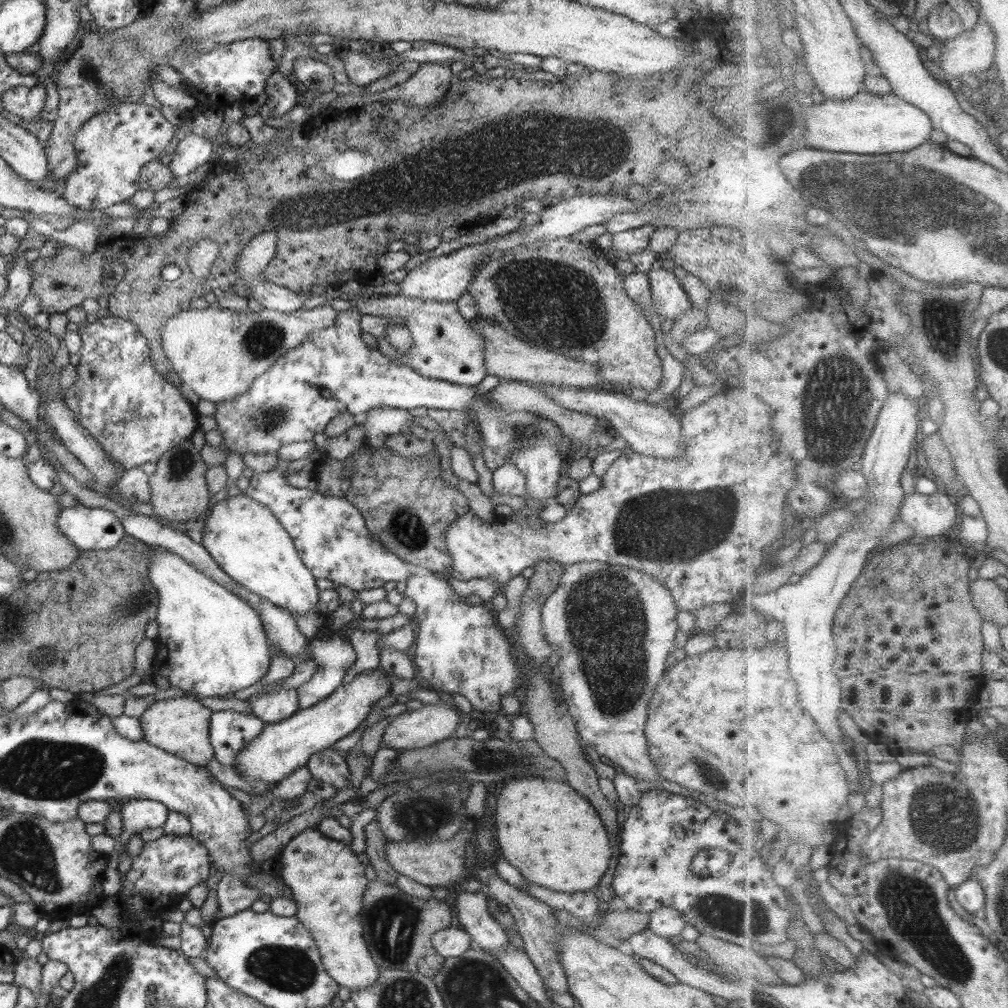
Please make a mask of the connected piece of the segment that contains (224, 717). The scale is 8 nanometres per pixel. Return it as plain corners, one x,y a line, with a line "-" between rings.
231,709
214,711
209,722
209,738
214,759
226,766
233,766
235,756
266,726
254,713

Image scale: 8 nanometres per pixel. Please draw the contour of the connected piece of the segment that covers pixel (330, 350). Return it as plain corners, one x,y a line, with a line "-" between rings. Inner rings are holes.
355,308
338,311
335,323
328,328
322,328
311,332
300,346
286,351
284,356
276,359
276,362
249,386
246,392
218,403
213,414
217,429
220,430
224,441
223,449
233,454
246,454
257,452
258,454
278,454
284,444
290,442
306,442
313,440
314,435
323,432
326,425
340,412
349,412
355,417
361,417
369,410
380,407
399,408
412,410
416,407
426,406
429,409
466,411
476,421
480,428
481,436
489,447
495,448
508,462
511,454
522,444
522,440
538,437
550,437
555,442
562,458
571,454
574,444
561,434
558,425
553,420
542,418
526,411
504,410
490,405
488,394
478,396
476,386
464,386
452,384
445,380
433,379
422,376
417,370
406,365
399,365
391,361
379,349
368,348
361,339
359,319
362,314

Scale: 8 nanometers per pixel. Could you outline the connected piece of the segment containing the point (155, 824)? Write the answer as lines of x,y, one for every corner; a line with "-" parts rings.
150,799
125,800
118,804
117,809
122,819
122,828
116,841
123,844
125,849
133,834
146,828
160,828
166,822
169,813
165,804

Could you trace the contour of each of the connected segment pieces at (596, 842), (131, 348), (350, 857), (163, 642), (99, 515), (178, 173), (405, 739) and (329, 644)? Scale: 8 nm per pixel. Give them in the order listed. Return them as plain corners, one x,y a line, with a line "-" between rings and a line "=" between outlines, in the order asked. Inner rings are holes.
530,777
515,779
504,785
498,794
493,822
496,824
496,842
499,852
532,884
555,892
576,893
599,891
600,880
608,870
612,858
611,837
592,804
574,792
564,782
552,782
546,778
=
101,314
99,319
92,323
81,323
79,329
77,329
78,334
81,336
82,344
78,350
80,354
80,363
76,365
77,376
74,384
66,389
63,394
66,397
66,405
74,413
77,421
84,428
88,429
88,432
102,445
102,448
111,456
115,462
119,462
124,468
128,470
136,466
142,466
146,462
157,462
160,457
170,450
170,448
178,447
188,440
198,428
198,416
195,411
195,407
190,402
187,402
180,391
180,387
172,385
171,382
167,381
167,376
161,375
156,371
155,366
150,363
150,357
148,355
148,341
147,338
141,333
141,330
134,324
131,320
126,320
112,314
=
316,824
294,836
282,849
277,856
277,869
279,869
279,877
285,882
285,886
292,891
292,898
297,906
295,917
310,931
326,972
350,992
375,983
381,968
372,958
363,935
364,927
361,920
362,896
369,882
365,878
365,866
358,860
350,846
320,833
318,824
=
159,546
150,547
153,555
149,562
148,578
156,588
159,599
155,620
158,623
158,636
153,639
156,660
152,674
168,679
171,687
180,688
188,694
213,697
230,697
237,690
248,688
262,679
269,670
271,653
258,612
175,552
=
81,503
62,509
57,525
80,551
112,548
126,535
121,521
107,508
91,508
=
186,133
172,154
169,167
175,177
186,179
198,166
205,165
212,154
213,142
196,133
=
452,702
446,703
426,703
417,710
407,710
393,718
391,724
385,728
382,742
379,748
394,747
394,749
419,749
441,741
452,739
458,731
458,725
462,718
462,712
456,708
=
317,634
309,641
312,650
310,660
318,664
316,673
302,686
297,686
300,710
310,708
321,700
326,700
342,685
346,671
356,663
356,652
343,636

